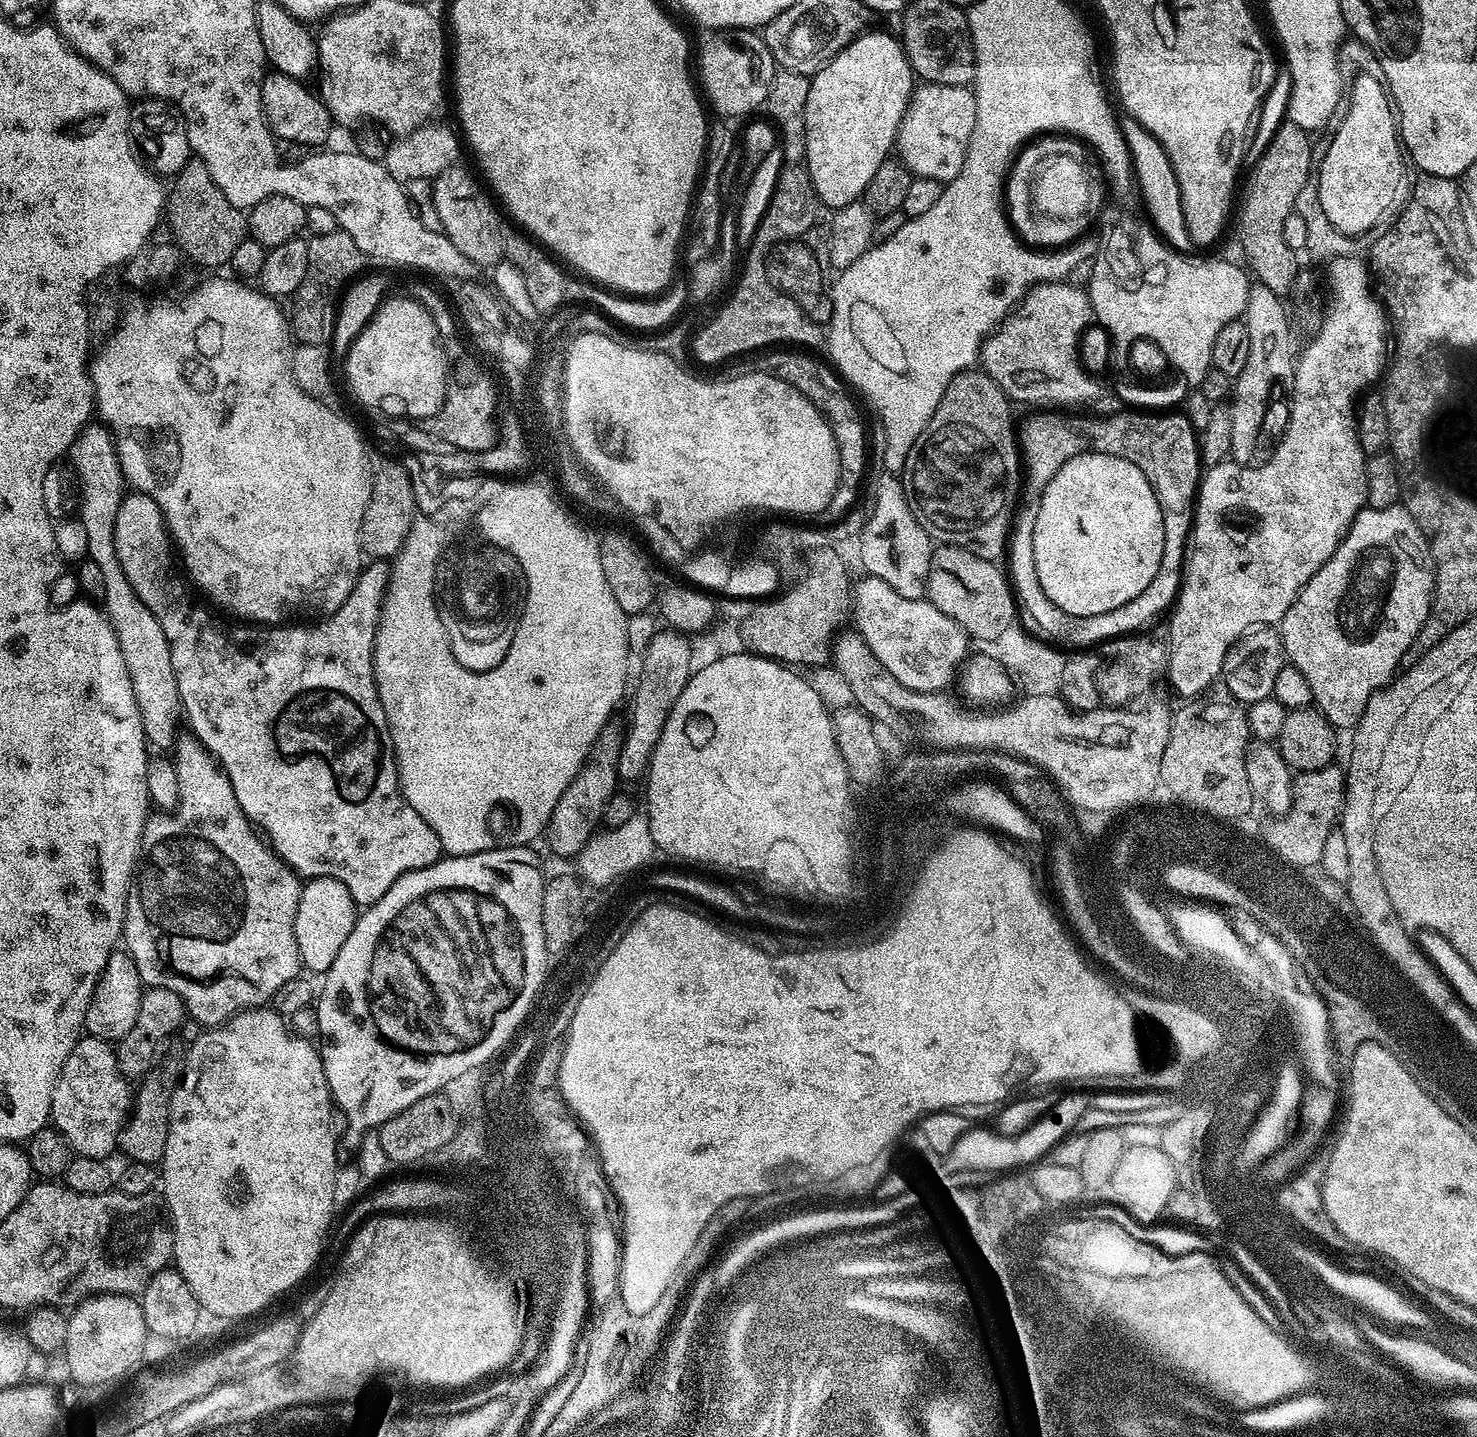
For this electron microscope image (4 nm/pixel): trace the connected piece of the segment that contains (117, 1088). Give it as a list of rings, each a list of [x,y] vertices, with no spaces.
[[[81,1035],[76,1045],[70,1050],[66,1062],[56,1079],[54,1094],[52,1095],[51,1123],[57,1132],[64,1137],[69,1149],[73,1153],[89,1156],[90,1158],[107,1157],[107,1152],[117,1147],[121,1139],[120,1127],[130,1116],[130,1088],[129,1081],[118,1070],[116,1053],[113,1045],[107,1040],[100,1040],[97,1036]]]

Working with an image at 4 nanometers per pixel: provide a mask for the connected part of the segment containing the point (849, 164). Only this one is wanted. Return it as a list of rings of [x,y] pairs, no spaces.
[[[870,31],[860,32],[844,49],[836,56],[833,56],[824,67],[817,70],[816,74],[810,79],[810,94],[806,94],[806,158],[804,160],[808,163],[808,173],[810,174],[810,182],[814,182],[814,191],[818,194],[820,201],[830,210],[857,203],[863,197],[866,186],[870,186],[870,178],[874,178],[874,174],[878,171],[878,166],[882,166],[882,162],[889,159],[896,143],[896,130],[900,127],[902,118],[908,109],[908,104],[912,101],[914,73],[907,55],[904,53],[904,46],[895,35],[892,37],[888,32]]]

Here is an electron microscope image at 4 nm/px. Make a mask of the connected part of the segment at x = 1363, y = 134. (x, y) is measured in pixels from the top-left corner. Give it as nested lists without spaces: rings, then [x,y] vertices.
[[[1362,73],[1351,82],[1346,95],[1349,98],[1346,118],[1327,141],[1328,149],[1321,160],[1319,157],[1314,179],[1322,214],[1330,218],[1330,226],[1342,230],[1342,234],[1357,236],[1385,219],[1384,211],[1396,200],[1406,160],[1394,119],[1394,105],[1383,79]]]

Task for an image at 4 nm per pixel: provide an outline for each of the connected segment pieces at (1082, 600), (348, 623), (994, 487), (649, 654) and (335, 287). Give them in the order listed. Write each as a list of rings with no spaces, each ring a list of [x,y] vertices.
[[[1089,450],[1070,458],[1070,462],[1066,462],[1066,466],[1062,466],[1062,470],[1058,470],[1054,478],[1050,478],[1050,486],[1046,486],[1042,494],[1038,518],[1034,521],[1034,566],[1037,567],[1038,582],[1041,584],[1044,596],[1066,614],[1080,616],[1106,614],[1106,610],[1118,610],[1118,606],[1126,606],[1126,602],[1138,598],[1138,594],[1142,594],[1142,590],[1150,586],[1154,574],[1158,574],[1158,566],[1162,566],[1162,546],[1163,524],[1158,500],[1146,474],[1142,474],[1142,470],[1134,466],[1134,462],[1126,462],[1126,458],[1114,458],[1114,454]]]
[[[132,490],[122,498],[122,506],[118,506],[118,519],[114,522],[114,550],[118,553],[122,574],[126,574],[130,586],[134,586],[134,594],[138,594],[142,602],[146,602],[146,610],[150,610],[150,614],[158,618],[158,626],[162,626],[162,634],[166,634],[166,642],[170,646],[170,662],[174,666],[174,678],[178,682],[182,716],[186,724],[188,720],[189,726],[192,727],[189,728],[191,735],[195,736],[197,742],[212,755],[221,770],[227,774],[230,786],[234,786],[234,798],[238,798],[238,806],[242,806],[244,817],[248,819],[249,824],[255,826],[267,837],[272,851],[297,876],[338,878],[338,882],[342,882],[342,886],[350,890],[356,905],[367,906],[378,902],[378,898],[382,898],[382,894],[386,894],[386,890],[390,890],[390,886],[394,886],[394,882],[398,882],[402,874],[422,870],[441,859],[442,849],[438,834],[434,834],[434,830],[426,826],[422,814],[418,814],[418,810],[414,810],[414,806],[410,806],[404,800],[396,765],[396,751],[388,729],[386,710],[382,706],[382,698],[378,694],[376,684],[376,667],[374,666],[376,631],[380,628],[380,613],[384,611],[384,598],[388,593],[388,584],[392,577],[392,569],[387,559],[373,559],[369,563],[372,565],[369,568],[367,565],[361,571],[356,579],[354,590],[350,590],[350,598],[342,602],[338,611],[313,623],[316,624],[313,628],[292,628],[296,626],[253,626],[248,622],[227,624],[223,620],[225,619],[223,615],[215,611],[207,612],[204,608],[195,608],[191,598],[184,593],[185,581],[181,573],[178,568],[176,573],[176,568],[172,565],[174,541],[169,533],[168,525],[164,522],[162,510],[158,502],[154,502],[154,498],[146,494]]]
[[[969,370],[955,376],[930,422],[906,456],[902,473],[906,502],[918,526],[922,526],[933,541],[965,548],[978,554],[978,558],[993,562],[1005,555],[1014,509],[1022,492],[1022,457],[1014,424],[1012,428],[1011,407],[1006,393],[988,377],[987,372]]]
[[[675,630],[665,631],[657,633],[642,653],[644,669],[640,672],[640,685],[632,696],[632,713],[628,716],[626,734],[618,746],[616,757],[616,775],[621,783],[641,783],[647,777],[653,750],[661,738],[666,718],[670,718],[670,710],[674,710],[678,694],[682,694],[688,677],[694,671],[689,637]]]
[[[339,230],[309,235],[307,241],[306,278],[302,278],[302,286],[298,286],[295,296],[290,300],[290,331],[300,344],[324,346],[332,339],[341,297],[345,289],[365,271],[366,258],[362,250],[354,246],[354,238]]]

